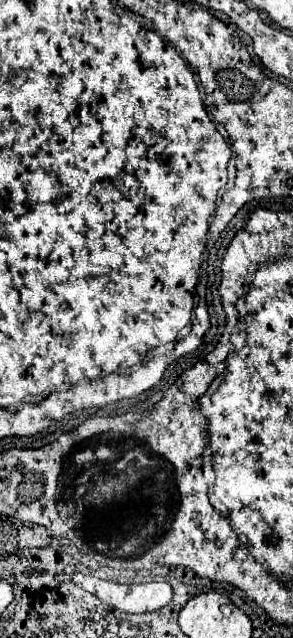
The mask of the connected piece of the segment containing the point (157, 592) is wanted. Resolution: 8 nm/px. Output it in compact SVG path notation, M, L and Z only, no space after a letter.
M76 573L72 579L78 587L96 595L100 601L124 613L148 613L166 607L172 601L172 587L164 581L150 581L140 585L118 585L92 575Z

